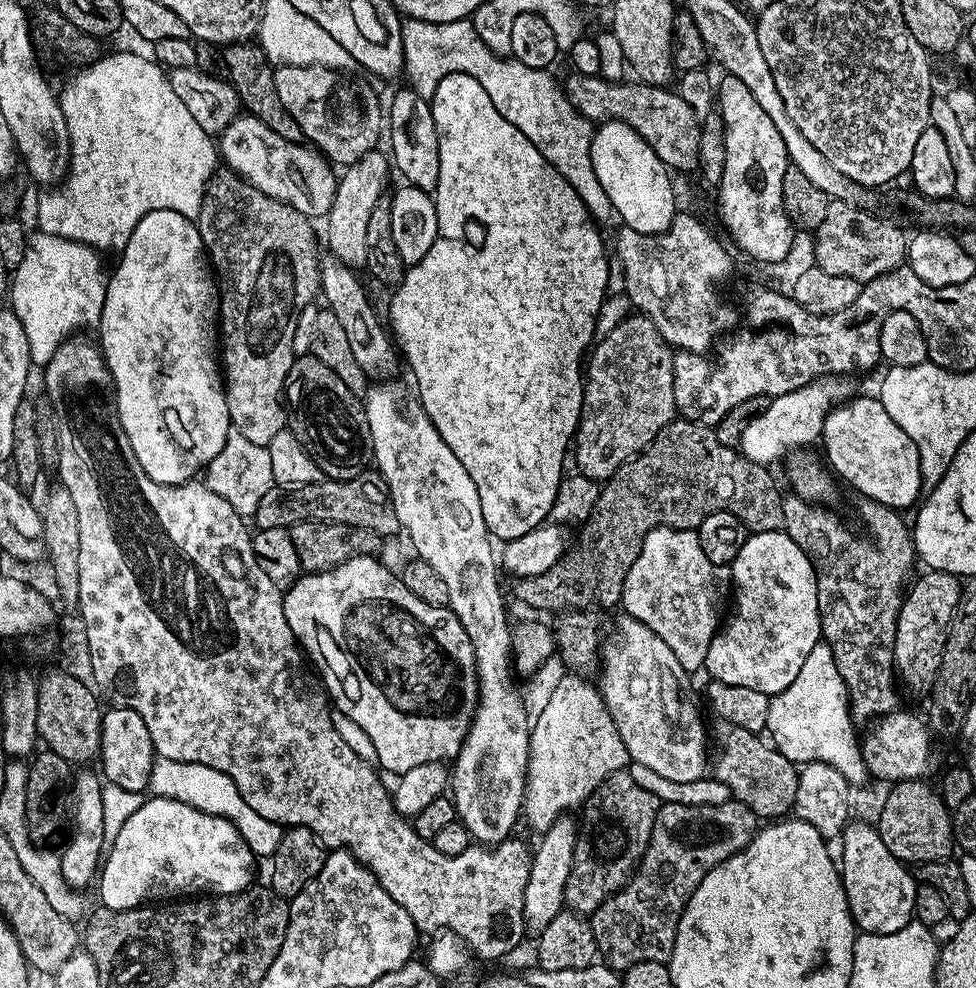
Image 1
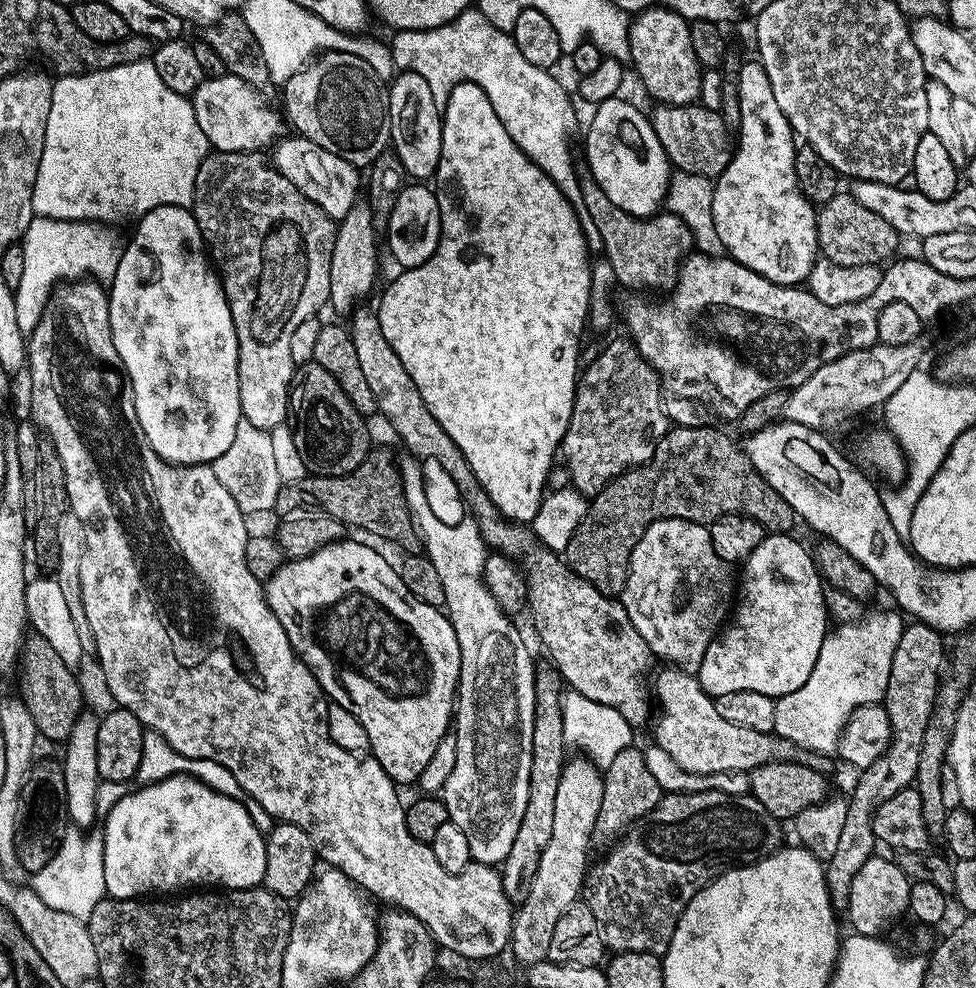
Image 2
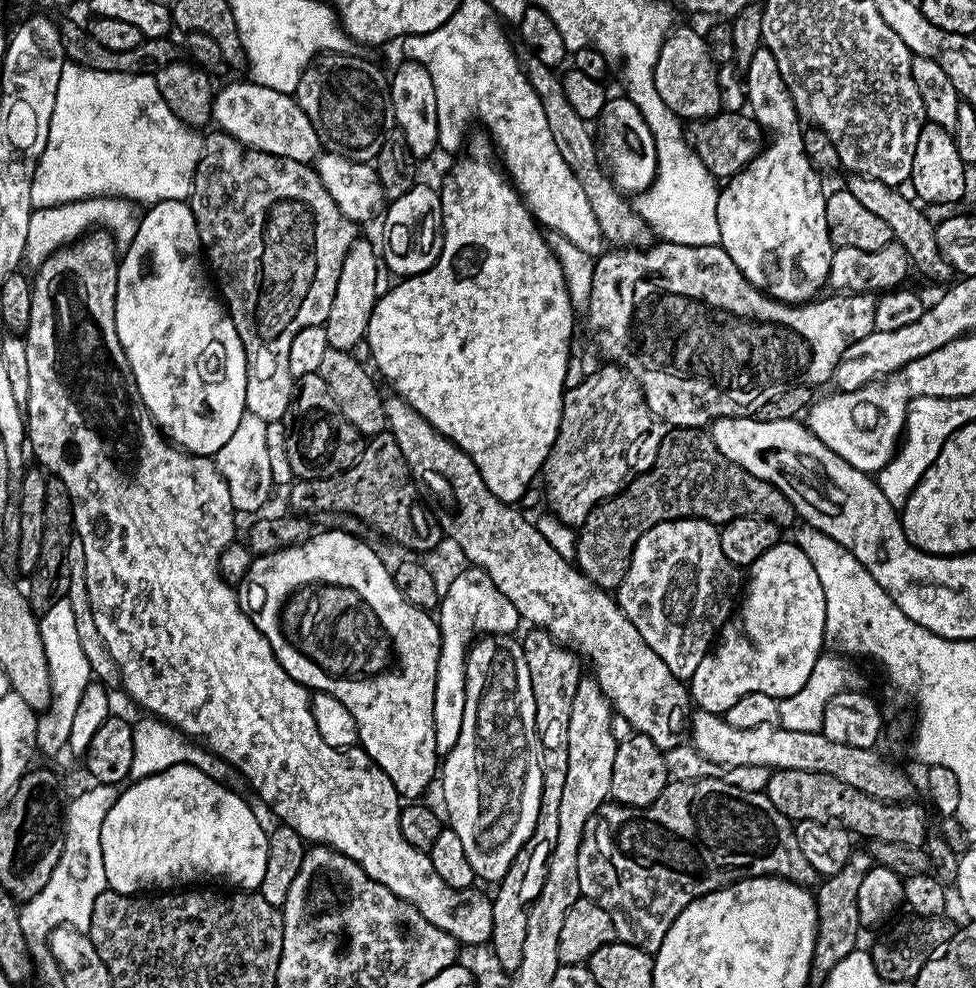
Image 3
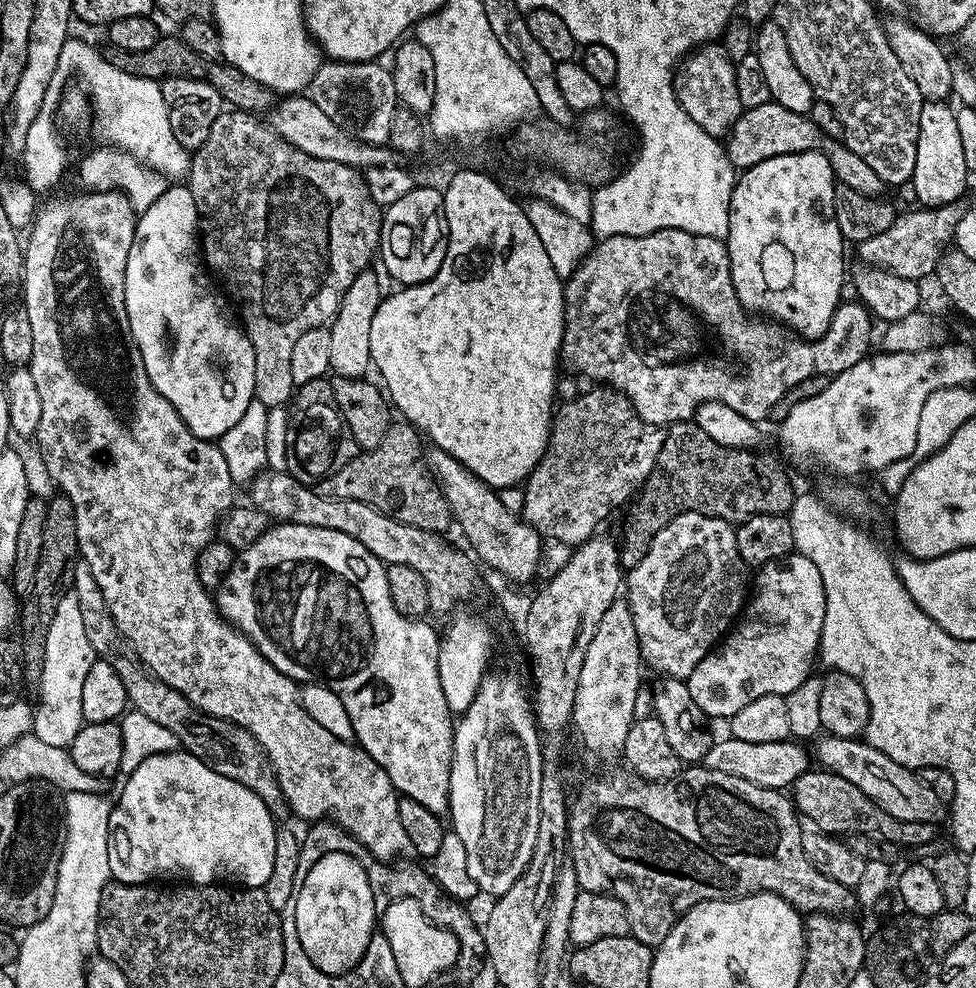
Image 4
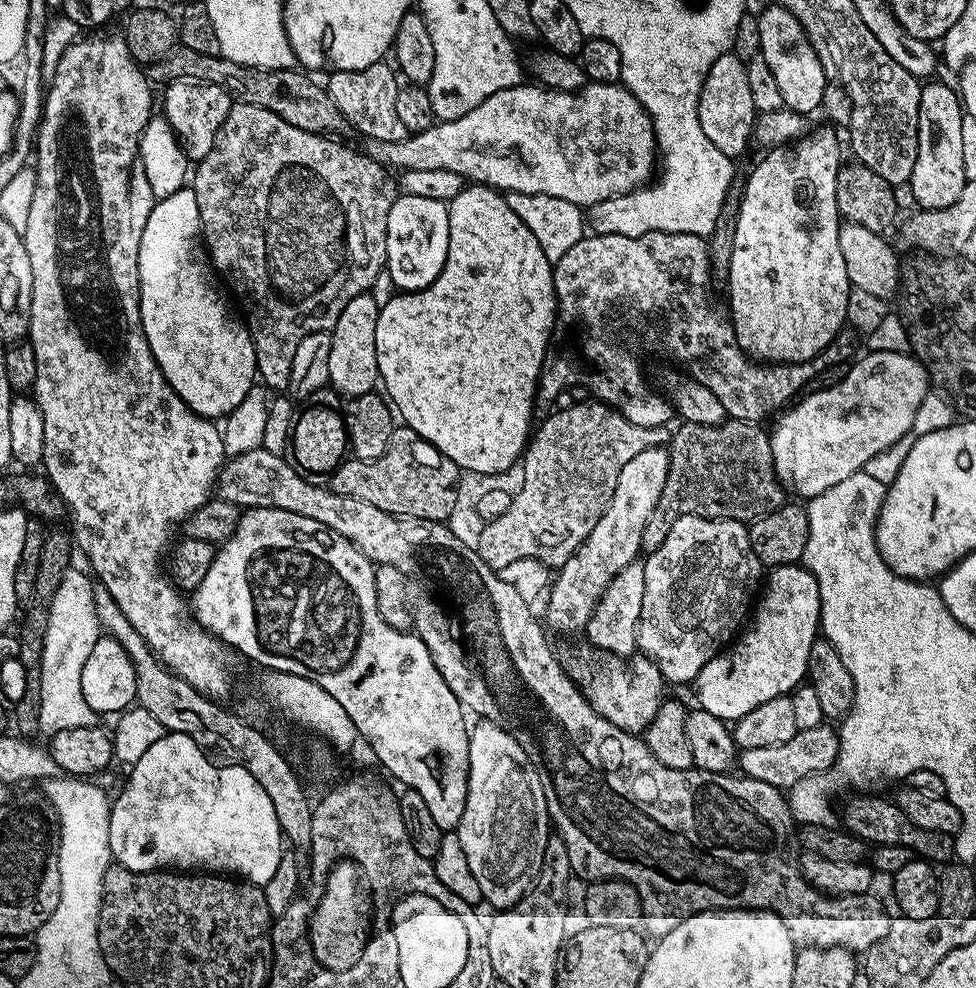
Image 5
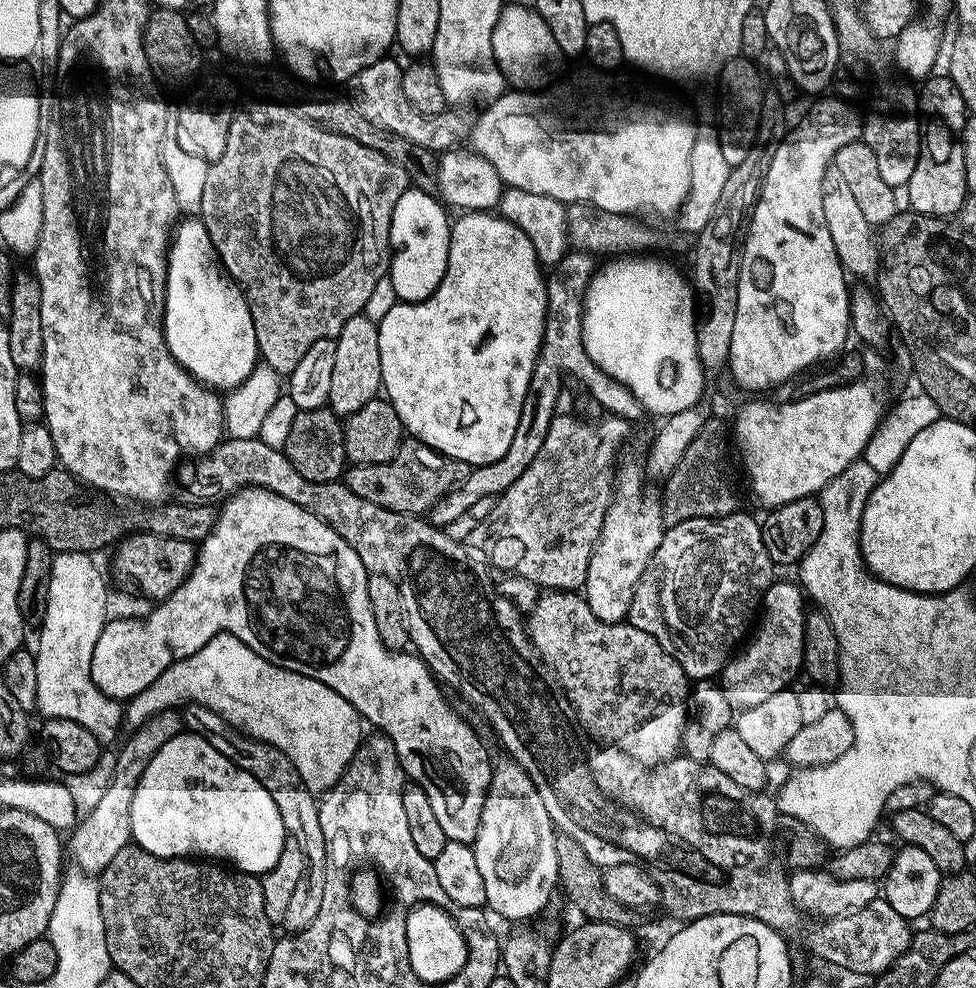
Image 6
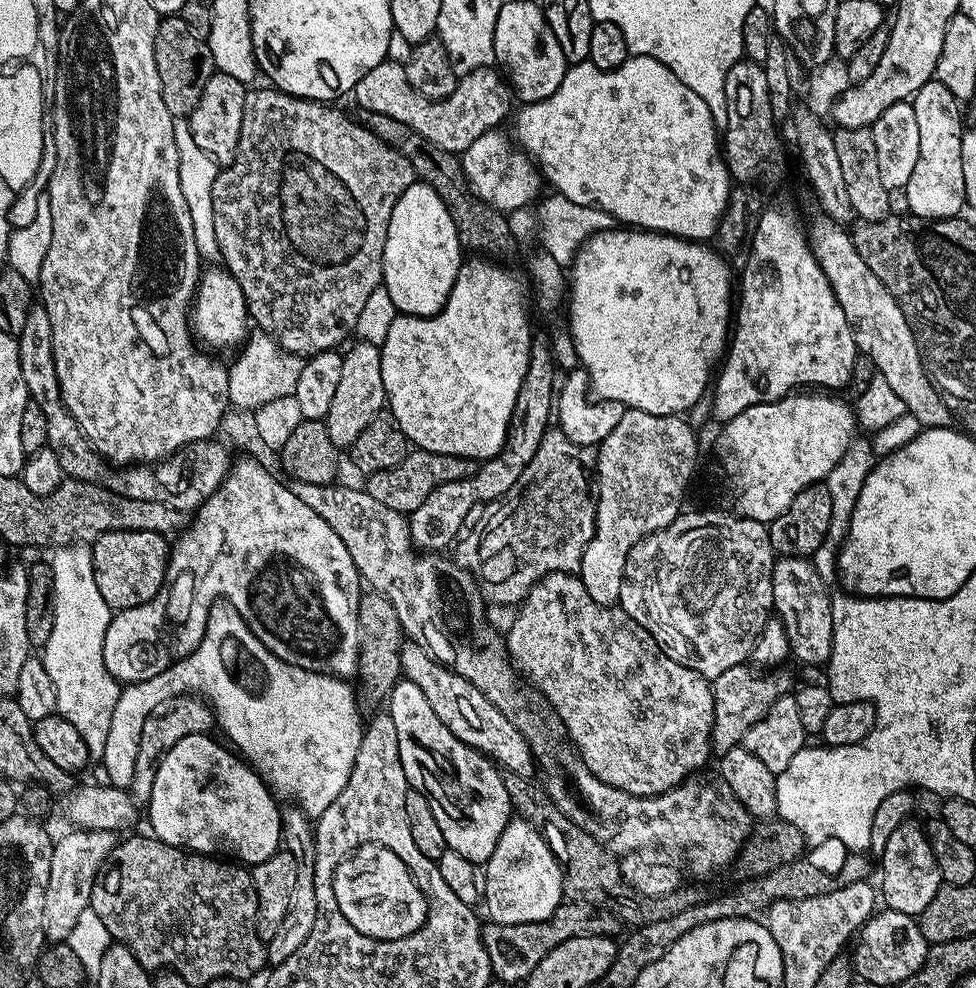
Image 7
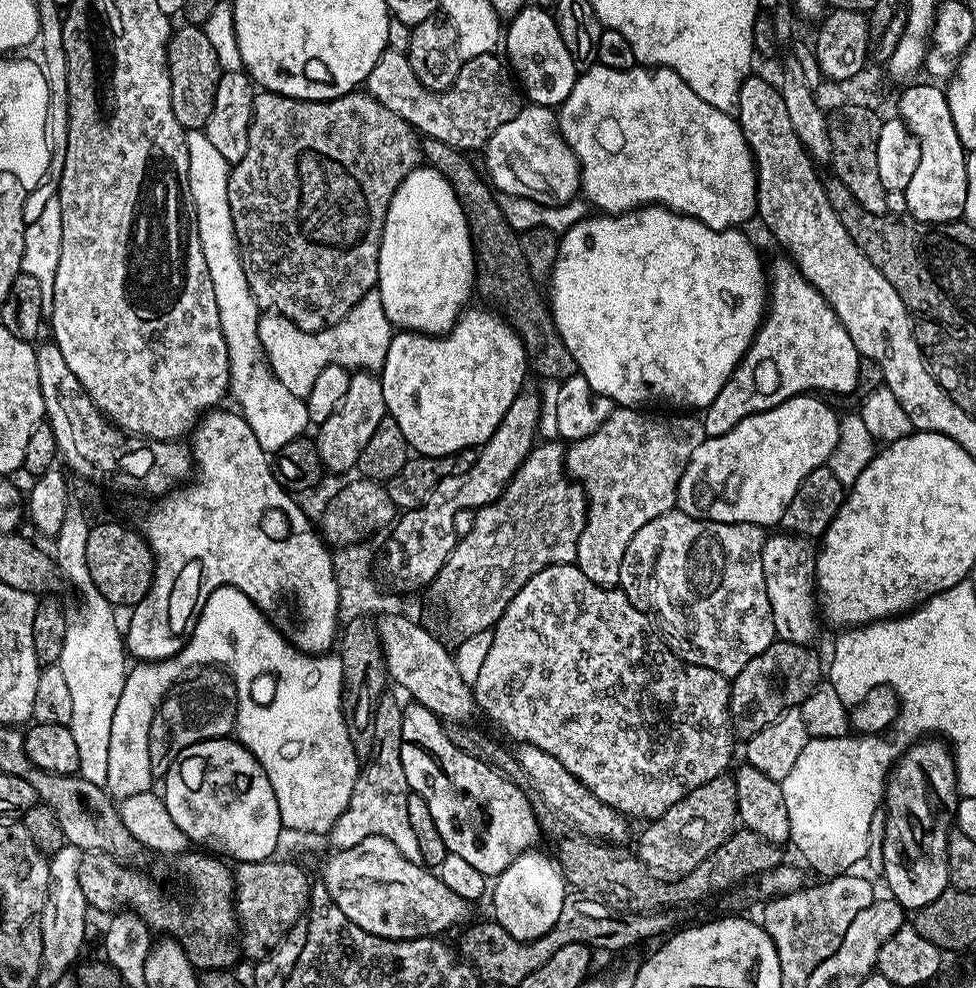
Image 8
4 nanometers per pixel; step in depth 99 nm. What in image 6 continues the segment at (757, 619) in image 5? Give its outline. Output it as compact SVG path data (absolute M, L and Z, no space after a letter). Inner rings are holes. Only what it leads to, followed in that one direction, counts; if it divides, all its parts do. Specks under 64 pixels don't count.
M777 579L766 589L762 611L750 639L729 659L718 676L719 687L733 709L758 706L758 702L766 702L766 698L789 687L793 683L791 680L801 675L804 667L804 604L806 593L799 583Z

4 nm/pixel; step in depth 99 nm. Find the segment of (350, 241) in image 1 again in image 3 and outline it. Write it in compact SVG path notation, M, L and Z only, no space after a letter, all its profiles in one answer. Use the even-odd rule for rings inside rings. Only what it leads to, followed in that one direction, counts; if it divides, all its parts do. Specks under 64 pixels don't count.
M358 238L350 246L346 258L342 262L342 270L338 274L338 286L334 290L334 302L330 306L330 314L323 327L328 339L328 347L343 352L352 352L365 343L368 334L370 314L378 299L376 283L380 280L382 264L378 259L378 248L364 238Z

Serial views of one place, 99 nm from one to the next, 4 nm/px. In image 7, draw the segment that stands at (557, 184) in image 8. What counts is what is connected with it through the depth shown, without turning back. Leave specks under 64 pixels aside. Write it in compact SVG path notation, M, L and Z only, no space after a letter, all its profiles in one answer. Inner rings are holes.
M492 129L476 138L474 142L461 153L461 164L464 177L473 193L484 204L491 205L502 213L509 213L520 207L531 205L533 199L541 195L542 177L539 168L527 153L508 148L509 135L501 129Z

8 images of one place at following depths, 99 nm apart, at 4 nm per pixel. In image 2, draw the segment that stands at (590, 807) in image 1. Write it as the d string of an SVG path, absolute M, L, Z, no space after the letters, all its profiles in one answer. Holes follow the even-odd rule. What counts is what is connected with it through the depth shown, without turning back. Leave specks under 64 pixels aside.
M633 746L622 750L610 766L603 769L604 789L602 790L602 810L598 810L598 822L594 822L592 843L599 846L611 846L632 827L636 821L641 820L654 806L658 806L662 795L658 782L654 782L654 774L646 770L643 751Z

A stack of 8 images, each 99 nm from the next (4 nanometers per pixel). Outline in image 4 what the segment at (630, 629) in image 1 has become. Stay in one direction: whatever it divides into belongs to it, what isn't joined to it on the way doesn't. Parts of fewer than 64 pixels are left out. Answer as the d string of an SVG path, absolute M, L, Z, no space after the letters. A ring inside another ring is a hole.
M824 734L815 744L814 760L815 763L816 760L820 763L817 765L823 771L838 774L846 778L846 782L858 786L858 790L862 790L862 794L866 794L866 798L874 801L879 808L886 810L886 814L891 814L902 822L930 822L935 825L941 823L943 816L945 819L945 800L938 798L938 794L934 794L934 790L930 790L930 786L922 782L920 775L913 769L894 762L894 758L886 758L886 754L874 750L874 746L870 746L863 739L847 740L841 736Z

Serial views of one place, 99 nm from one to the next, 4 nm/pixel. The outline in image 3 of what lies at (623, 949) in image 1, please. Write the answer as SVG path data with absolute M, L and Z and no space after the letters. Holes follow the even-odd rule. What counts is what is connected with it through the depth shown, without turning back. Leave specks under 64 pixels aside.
M705 776L703 780L672 780L662 790L662 794L658 794L655 802L646 805L644 808L615 802L604 803L592 815L590 822L586 822L582 846L578 850L578 886L580 887L581 897L598 902L598 906L602 906L602 910L606 910L606 914L610 914L610 918L614 922L616 940L619 943L638 946L642 950L653 954L662 946L662 938L666 938L666 930L670 930L674 918L678 918L678 914L682 914L682 910L686 910L686 906L690 906L690 902L751 876L781 876L784 880L805 886L815 885L818 880L814 866L810 866L810 862L806 862L806 854L802 854L802 846L798 846L793 821L785 818L776 809L774 802L770 802L767 794L738 790L738 786L730 786L724 779L716 776Z

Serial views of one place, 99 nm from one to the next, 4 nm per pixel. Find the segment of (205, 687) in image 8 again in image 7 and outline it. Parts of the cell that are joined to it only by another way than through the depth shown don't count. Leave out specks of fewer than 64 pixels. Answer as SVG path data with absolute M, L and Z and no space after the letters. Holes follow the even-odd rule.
M185 694L175 696L159 706L154 706L150 714L142 722L142 734L140 741L136 744L136 761L134 762L134 778L130 785L130 792L133 797L146 798L154 786L154 774L156 765L174 746L174 742L182 742L190 734L199 732L207 733L208 727L214 724L214 713L207 700L199 694Z

